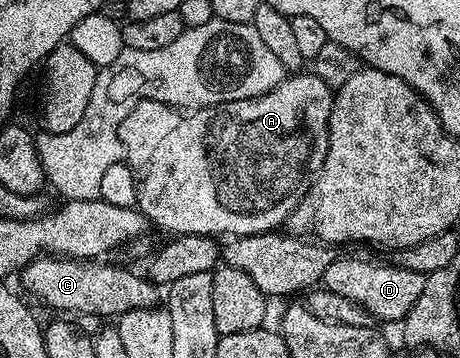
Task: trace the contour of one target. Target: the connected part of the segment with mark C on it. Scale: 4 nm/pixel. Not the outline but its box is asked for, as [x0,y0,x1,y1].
[22,256,162,318]

